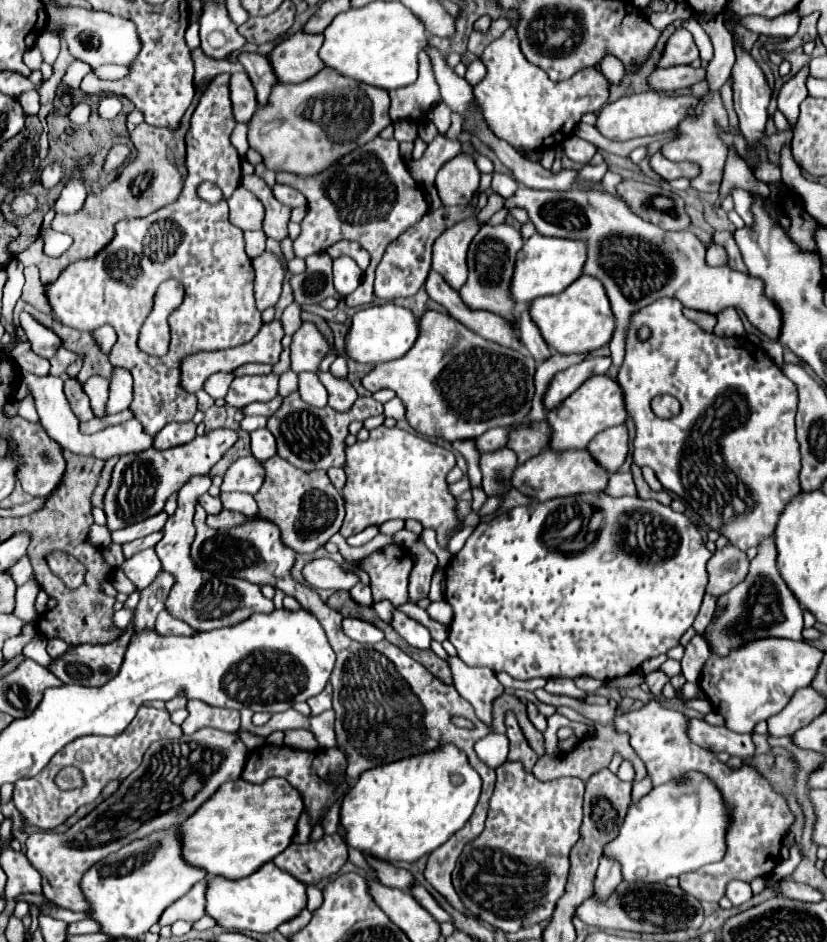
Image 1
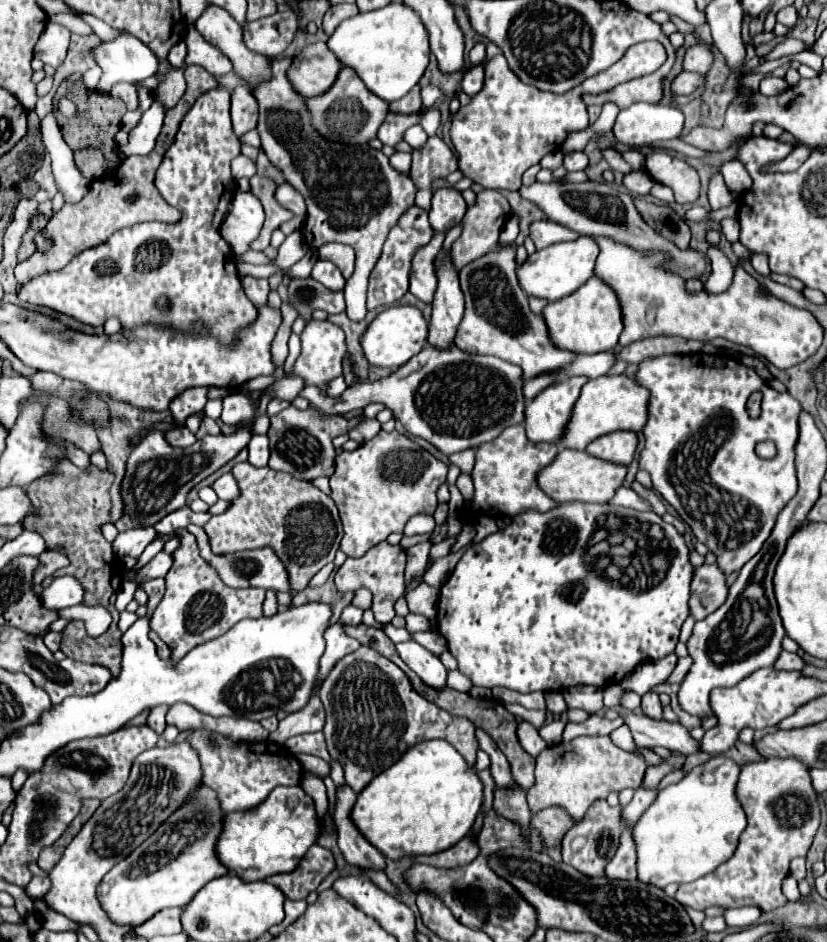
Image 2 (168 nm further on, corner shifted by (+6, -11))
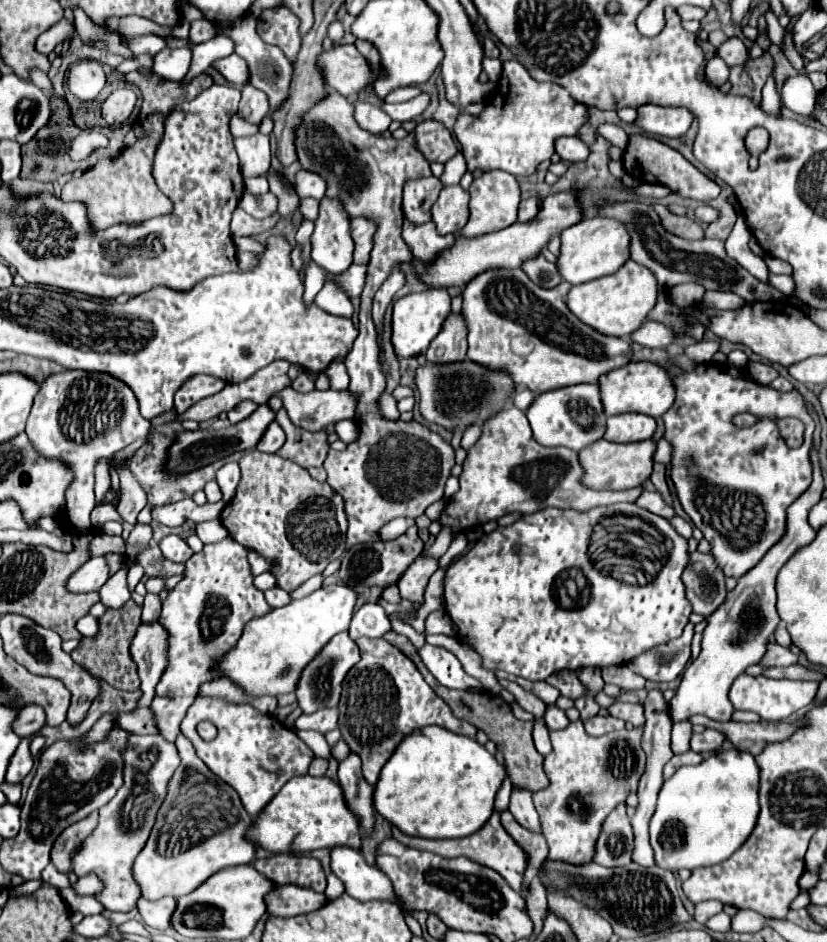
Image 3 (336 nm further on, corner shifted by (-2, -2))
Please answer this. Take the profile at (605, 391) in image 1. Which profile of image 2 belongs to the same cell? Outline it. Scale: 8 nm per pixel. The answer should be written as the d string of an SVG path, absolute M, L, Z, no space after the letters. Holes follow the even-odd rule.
M624 374L600 376L594 380L588 380L574 406L574 414L566 428L566 436L562 438L562 444L566 448L584 450L594 438L610 434L614 430L640 432L648 420L648 402L650 402L648 390L642 388L634 378L628 378Z

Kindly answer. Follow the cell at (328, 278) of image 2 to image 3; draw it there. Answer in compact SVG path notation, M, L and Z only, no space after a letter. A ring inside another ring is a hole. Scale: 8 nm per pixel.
M322 199L320 215L312 233L312 261L328 271L338 275L346 271L352 263L354 243L350 239L350 219L342 209L338 199Z

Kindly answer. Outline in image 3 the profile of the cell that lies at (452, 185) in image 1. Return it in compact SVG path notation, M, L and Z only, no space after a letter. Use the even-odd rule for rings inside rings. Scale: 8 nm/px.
M460 185L444 187L432 205L432 221L442 235L458 233L468 221L468 191Z

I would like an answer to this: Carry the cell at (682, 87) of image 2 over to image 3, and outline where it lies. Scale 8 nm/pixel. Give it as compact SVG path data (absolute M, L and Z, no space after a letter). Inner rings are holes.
M712 57L708 63L706 63L706 79L714 85L714 87L722 87L728 79L728 65L722 63L722 59L718 57Z

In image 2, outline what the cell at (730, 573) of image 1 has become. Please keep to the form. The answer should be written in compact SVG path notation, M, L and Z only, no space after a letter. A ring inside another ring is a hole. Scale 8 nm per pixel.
M702 564L698 568L694 568L694 576L690 582L690 614L696 620L706 618L710 612L714 612L718 606L724 604L728 594L728 586L726 586L726 578L722 574L722 570L712 564Z

